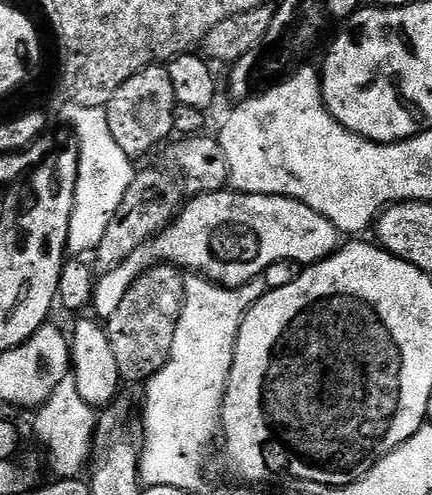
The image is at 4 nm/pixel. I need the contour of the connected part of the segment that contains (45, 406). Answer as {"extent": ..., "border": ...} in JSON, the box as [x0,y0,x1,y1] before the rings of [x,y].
{"extent":[34,378,96,478],"border":[[[68,378],[53,390],[53,394],[34,413],[35,432],[47,452],[55,462],[55,476],[59,478],[79,478],[84,475],[83,467],[91,456],[91,447],[95,444],[96,409],[91,407],[85,398],[81,398],[81,390],[74,379]]]}

